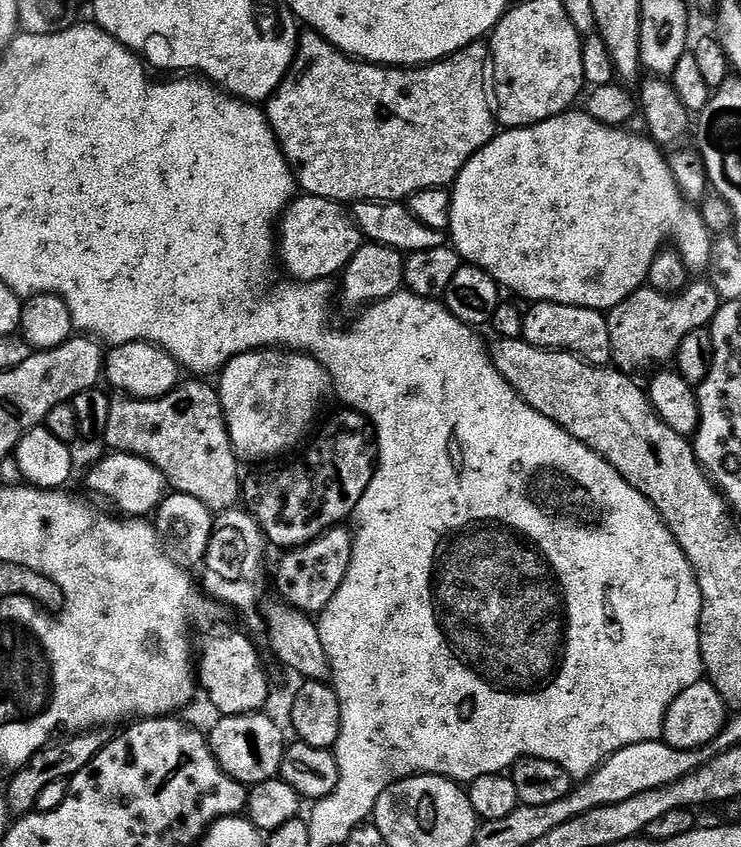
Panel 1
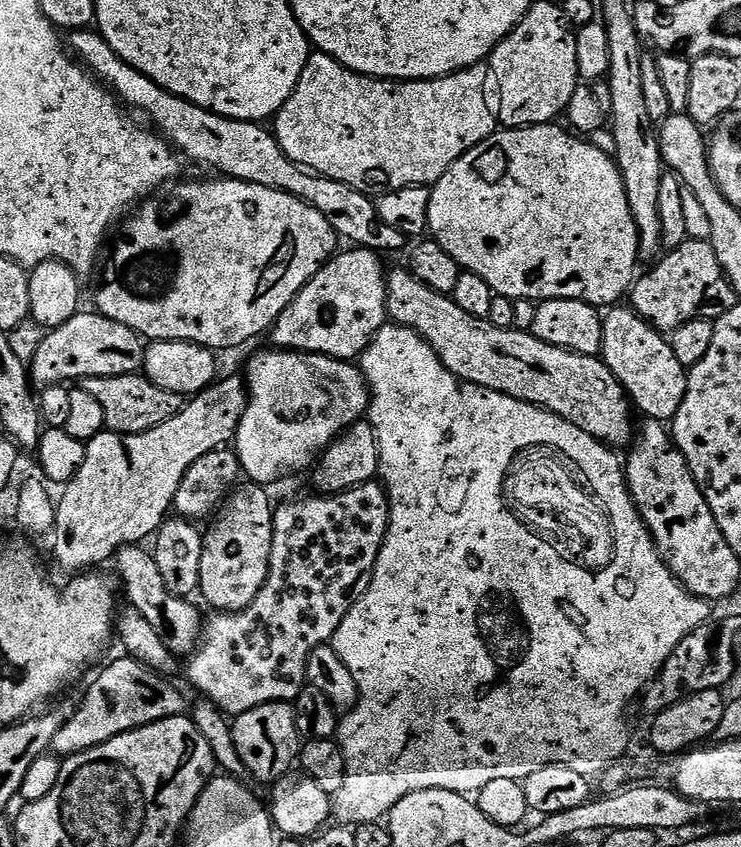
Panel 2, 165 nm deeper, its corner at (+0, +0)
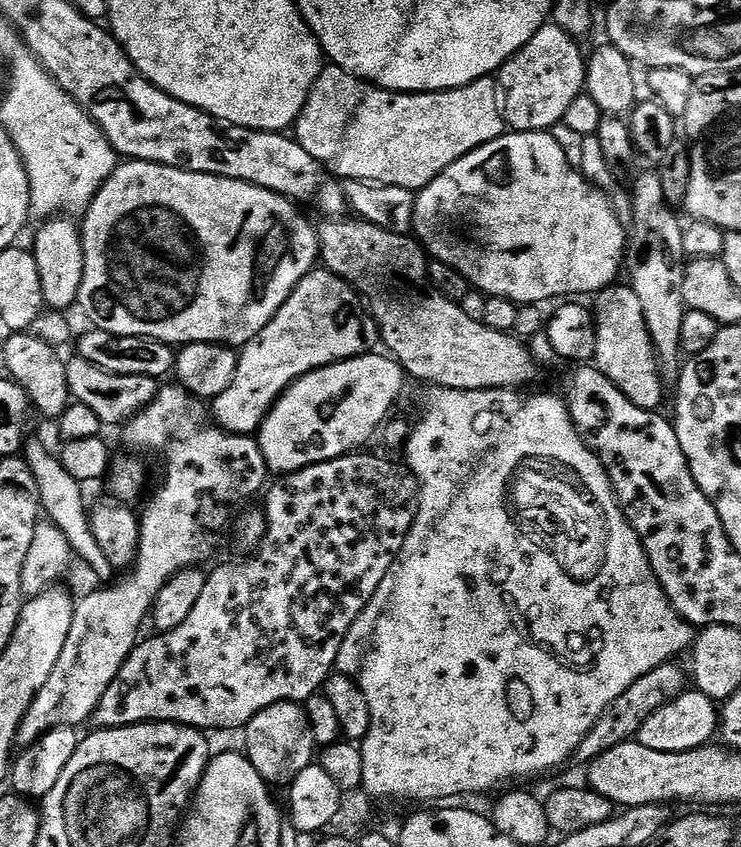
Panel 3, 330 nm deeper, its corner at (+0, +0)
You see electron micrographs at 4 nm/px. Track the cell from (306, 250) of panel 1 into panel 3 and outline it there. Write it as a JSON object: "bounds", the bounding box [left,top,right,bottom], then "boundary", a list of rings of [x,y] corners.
{"bounds":[78,160,320,346],"boundary":[[[131,160],[117,163],[108,181],[98,190],[88,211],[83,213],[80,241],[84,243],[84,269],[78,308],[88,315],[93,329],[109,332],[115,336],[145,336],[160,340],[163,344],[183,346],[185,344],[222,344],[243,346],[250,343],[268,323],[275,318],[278,310],[290,298],[290,294],[306,278],[306,274],[317,267],[320,242],[317,229],[300,212],[293,201],[277,192],[247,184],[241,180],[231,180],[221,176],[211,176],[200,172],[188,172],[169,165],[152,164],[150,161]]]}

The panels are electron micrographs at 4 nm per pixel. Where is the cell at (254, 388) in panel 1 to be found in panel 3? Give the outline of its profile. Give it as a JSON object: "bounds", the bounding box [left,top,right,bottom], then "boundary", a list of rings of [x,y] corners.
{"bounds":[258,355,406,474],"boundary":[[[391,355],[355,356],[353,360],[339,360],[325,368],[315,368],[301,380],[295,380],[287,390],[280,395],[268,416],[261,426],[258,439],[260,449],[266,462],[269,473],[291,474],[309,468],[315,464],[327,464],[339,456],[355,453],[372,435],[377,435],[378,429],[389,419],[388,411],[392,403],[400,396],[404,388],[406,373]]]}

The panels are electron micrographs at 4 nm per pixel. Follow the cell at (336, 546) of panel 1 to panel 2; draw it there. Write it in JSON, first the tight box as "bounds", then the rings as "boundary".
{"bounds":[236,482,390,704],"boundary":[[[369,482],[360,484],[356,488],[348,488],[345,492],[335,494],[315,494],[308,496],[305,500],[292,500],[289,504],[284,504],[275,509],[273,518],[273,548],[271,554],[271,564],[268,567],[268,577],[265,578],[264,588],[250,602],[248,608],[240,610],[240,620],[236,620],[236,640],[240,640],[240,648],[236,648],[236,656],[240,656],[240,676],[260,676],[260,701],[263,704],[275,704],[277,702],[292,702],[299,696],[300,691],[306,686],[308,678],[308,659],[316,648],[325,647],[331,641],[333,634],[342,626],[342,618],[352,609],[359,596],[368,588],[368,582],[372,578],[372,571],[378,562],[378,554],[384,545],[384,539],[388,533],[388,523],[390,514],[388,513],[390,501],[388,493],[380,482]]]}

